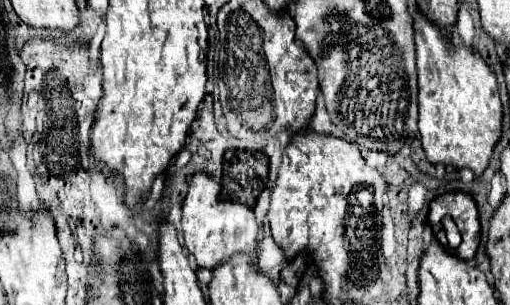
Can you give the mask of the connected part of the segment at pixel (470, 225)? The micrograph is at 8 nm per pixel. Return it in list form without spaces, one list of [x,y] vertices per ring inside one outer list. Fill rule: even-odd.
[[[448,193],[448,195],[436,197],[430,203],[426,223],[432,227],[434,239],[442,247],[446,247],[446,235],[440,223],[444,215],[450,215],[454,219],[462,235],[462,243],[456,249],[450,249],[450,253],[462,261],[470,261],[480,243],[480,221],[478,221],[478,209],[476,209],[474,199],[466,193]]]

